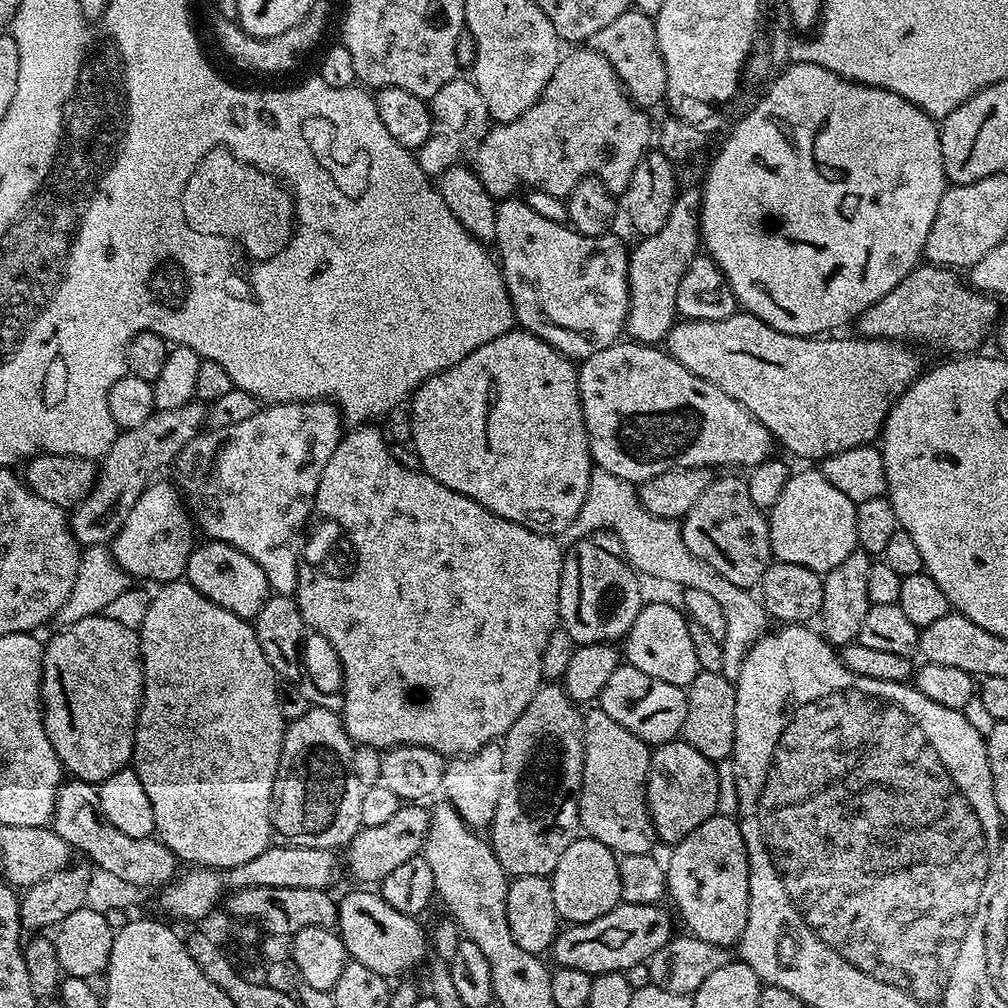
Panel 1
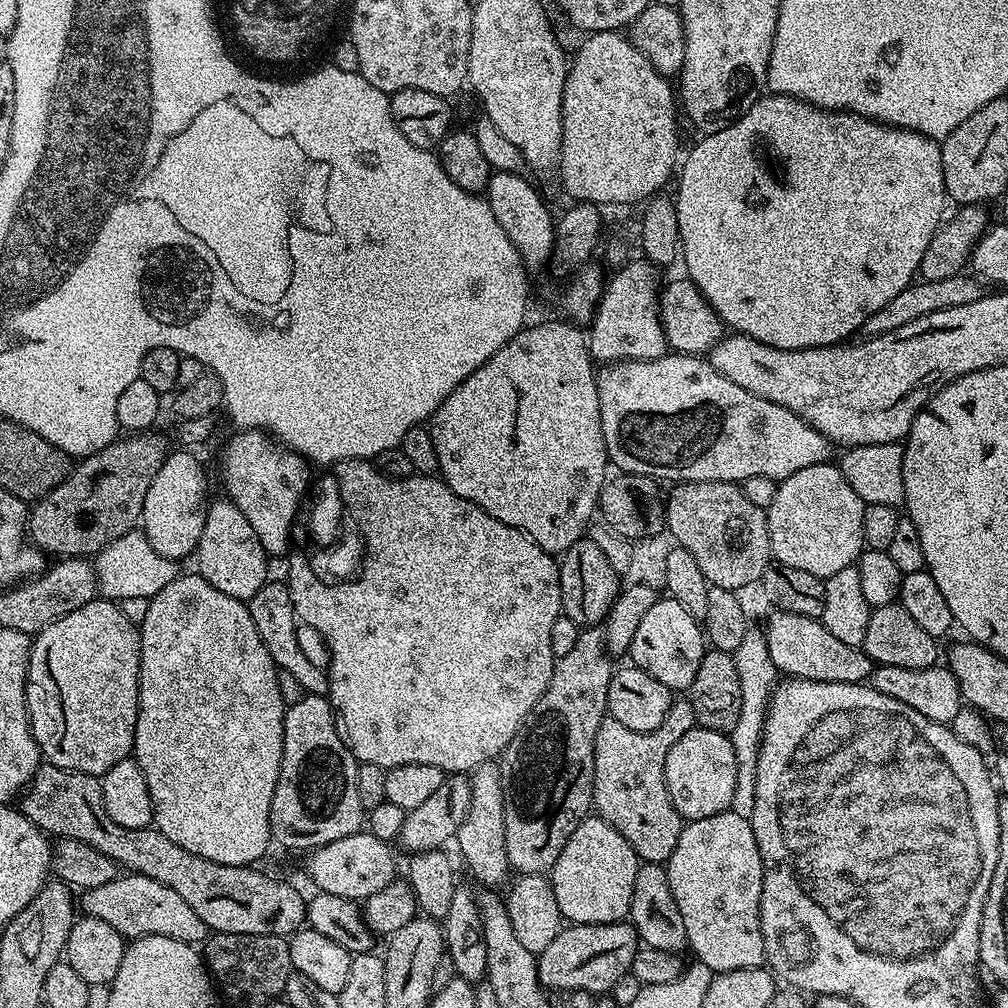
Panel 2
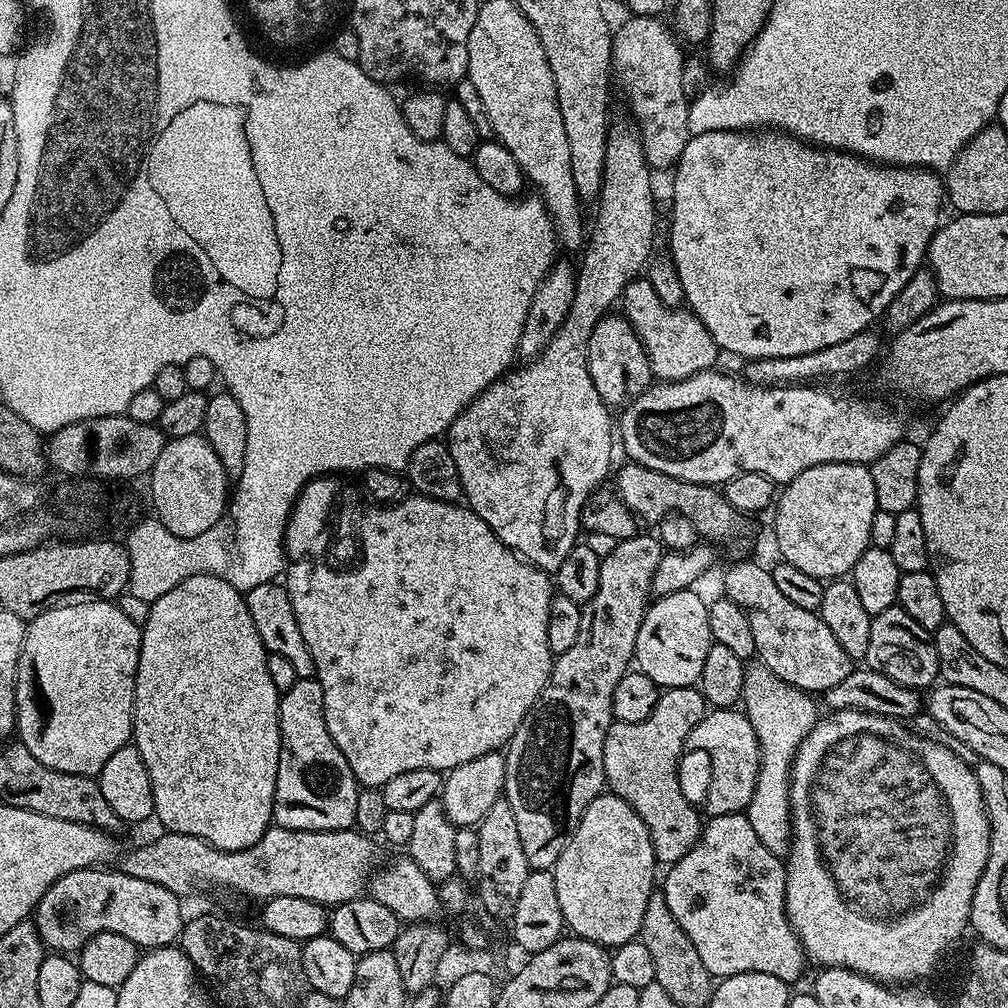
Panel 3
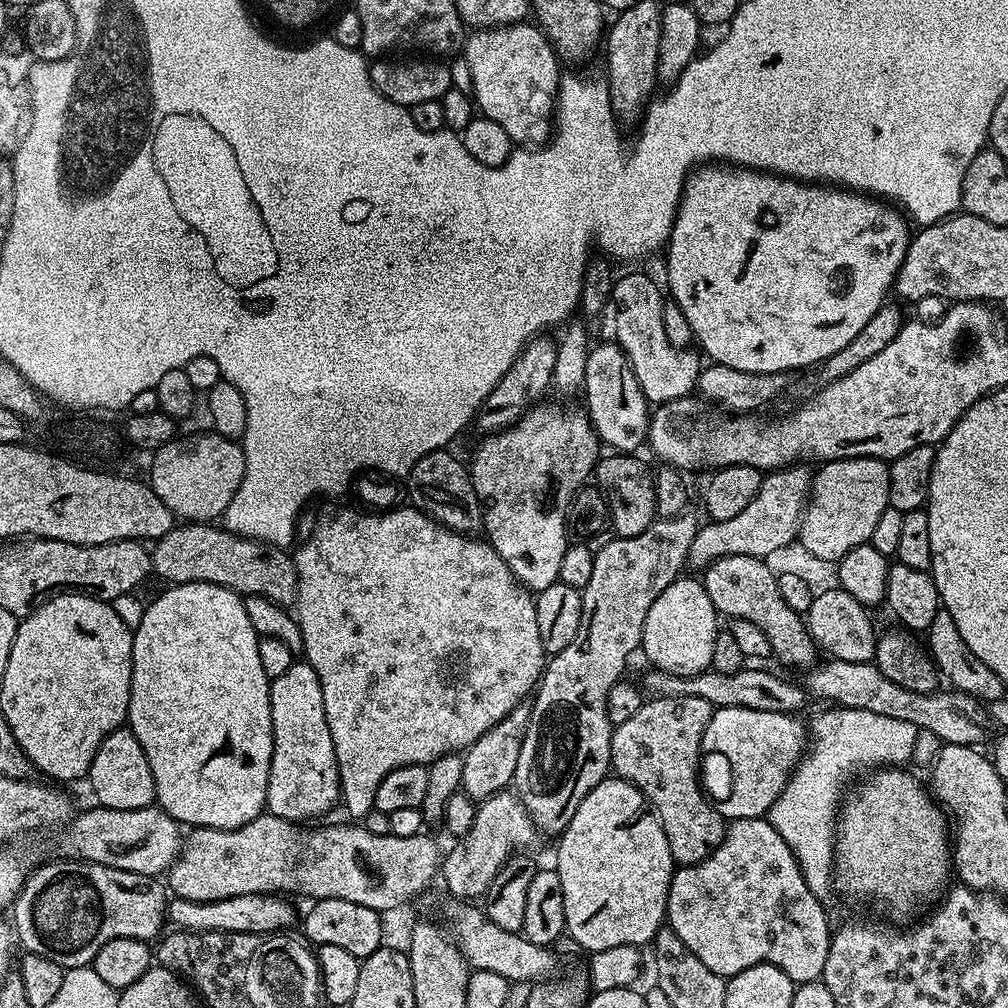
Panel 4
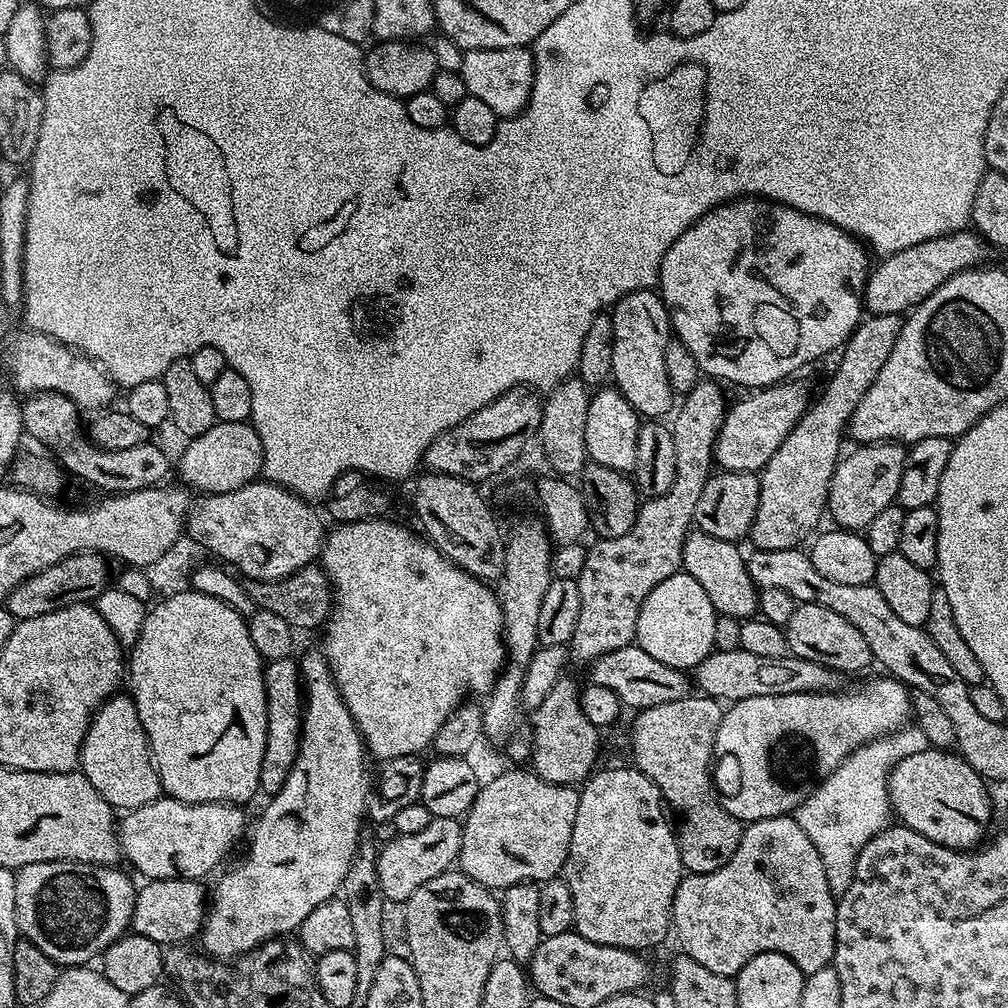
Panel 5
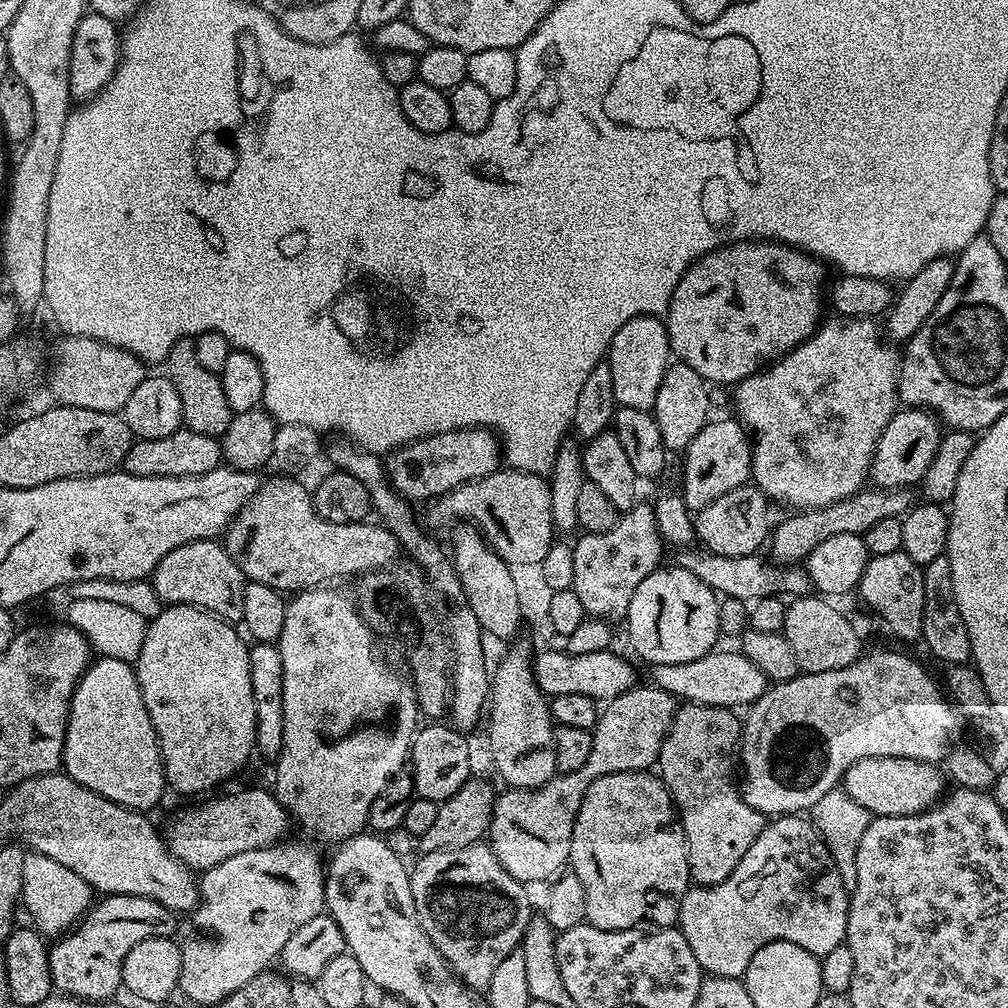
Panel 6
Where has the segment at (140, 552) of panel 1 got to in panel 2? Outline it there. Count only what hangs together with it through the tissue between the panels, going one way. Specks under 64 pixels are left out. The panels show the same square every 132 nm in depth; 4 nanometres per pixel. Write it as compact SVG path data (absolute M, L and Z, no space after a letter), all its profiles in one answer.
M172 450L162 462L162 470L154 474L154 482L150 482L150 490L146 490L146 502L142 517L142 531L149 540L150 546L166 559L180 562L183 556L191 557L198 546L198 538L202 538L202 526L206 526L208 517L208 480L204 477L204 468L200 465L197 454L192 450Z

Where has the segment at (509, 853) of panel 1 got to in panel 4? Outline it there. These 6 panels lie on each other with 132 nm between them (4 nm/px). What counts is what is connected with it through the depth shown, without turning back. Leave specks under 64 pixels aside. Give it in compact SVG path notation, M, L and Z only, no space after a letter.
M690 514L657 518L642 534L634 538L612 538L609 544L595 549L594 571L590 573L590 582L582 589L582 623L578 625L578 634L574 634L574 642L570 642L566 650L545 663L544 675L531 701L530 726L526 726L526 738L522 738L522 750L518 753L514 791L541 833L559 837L566 826L570 826L570 818L574 818L582 798L609 775L614 727L606 714L610 686L622 679L628 659L635 652L637 655L644 638L646 614L650 606L654 606L654 598L658 598L666 586L681 579L683 572L680 571L685 571L697 527L698 520Z

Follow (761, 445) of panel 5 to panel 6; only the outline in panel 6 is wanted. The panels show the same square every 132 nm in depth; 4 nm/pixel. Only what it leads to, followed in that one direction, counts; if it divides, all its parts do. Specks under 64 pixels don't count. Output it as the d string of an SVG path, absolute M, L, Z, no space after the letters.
M709 419L703 430L688 443L683 453L684 481L678 491L684 498L689 513L701 512L714 498L722 498L729 490L749 483L752 480L752 440L750 433L739 419Z

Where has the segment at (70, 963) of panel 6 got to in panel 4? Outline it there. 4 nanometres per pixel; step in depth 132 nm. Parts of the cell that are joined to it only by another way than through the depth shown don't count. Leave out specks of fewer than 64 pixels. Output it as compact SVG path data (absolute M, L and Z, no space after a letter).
M238 894L238 898L222 898L218 902L192 902L173 899L167 905L167 923L173 929L185 932L254 932L257 934L284 934L297 927L298 912L291 899L280 894Z

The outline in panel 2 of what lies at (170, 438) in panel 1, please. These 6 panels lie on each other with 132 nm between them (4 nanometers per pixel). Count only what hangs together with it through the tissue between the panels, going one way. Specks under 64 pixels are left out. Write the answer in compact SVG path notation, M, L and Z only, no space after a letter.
M154 433L125 435L125 440L117 438L101 452L83 457L59 486L31 505L28 535L32 543L56 558L92 558L135 529L144 514L146 490L170 451L170 445Z

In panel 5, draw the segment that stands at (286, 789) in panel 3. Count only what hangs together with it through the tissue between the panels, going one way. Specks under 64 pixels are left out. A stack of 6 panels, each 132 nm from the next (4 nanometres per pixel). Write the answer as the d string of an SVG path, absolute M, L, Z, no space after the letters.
M292 656L267 661L264 665L264 685L266 686L268 729L266 730L266 750L262 754L260 792L274 794L278 790L282 790L282 786L294 766L294 758L300 749L302 677L299 663Z

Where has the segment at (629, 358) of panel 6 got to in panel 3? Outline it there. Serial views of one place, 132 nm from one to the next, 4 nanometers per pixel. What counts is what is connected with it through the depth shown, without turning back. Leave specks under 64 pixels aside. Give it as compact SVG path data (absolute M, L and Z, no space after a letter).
M637 278L624 287L623 304L622 315L643 342L652 375L657 381L685 380L717 367L716 359L721 359L722 353L716 347L714 338L710 338L710 330L702 326L700 319L691 310L666 306L647 278Z

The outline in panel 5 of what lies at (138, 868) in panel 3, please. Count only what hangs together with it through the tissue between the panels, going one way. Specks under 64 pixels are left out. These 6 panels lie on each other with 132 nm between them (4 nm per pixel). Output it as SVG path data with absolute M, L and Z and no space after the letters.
M438 816L430 822L430 826L426 826L426 830L418 834L399 835L383 845L377 858L379 890L389 901L403 902L414 894L414 890L418 890L418 886L422 886L422 882L430 882L430 878L438 878L438 874L449 871L460 859L463 829L459 819Z

